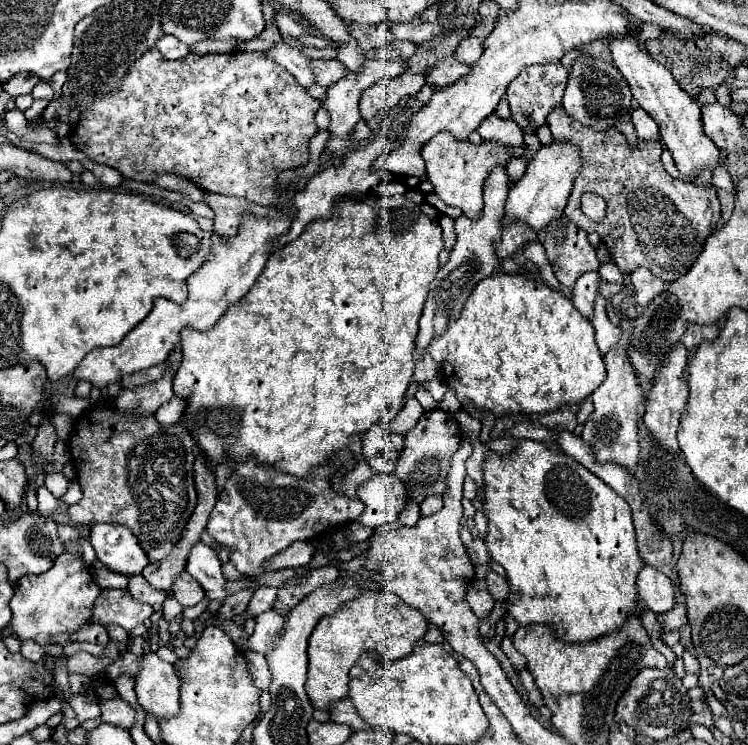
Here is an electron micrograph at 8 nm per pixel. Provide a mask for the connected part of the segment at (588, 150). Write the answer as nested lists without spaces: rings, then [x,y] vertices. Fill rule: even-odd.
[[[559,107],[551,111],[547,117],[553,141],[569,141],[573,143],[579,153],[581,153],[581,171],[575,177],[573,191],[569,197],[569,203],[565,207],[565,215],[577,223],[579,229],[583,231],[595,231],[601,237],[601,243],[609,249],[609,255],[613,257],[615,265],[621,269],[621,273],[631,273],[637,267],[647,267],[655,277],[671,283],[685,275],[691,265],[695,263],[697,255],[703,249],[705,239],[717,229],[721,221],[721,205],[715,193],[715,187],[711,185],[699,185],[699,183],[689,183],[681,179],[673,179],[661,163],[661,143],[659,141],[649,141],[649,143],[639,143],[635,149],[627,145],[627,139],[621,131],[611,129],[611,131],[591,131],[589,127],[583,127],[581,123],[575,123],[575,119],[567,117],[567,113]],[[583,193],[597,193],[607,201],[607,215],[601,223],[589,221],[587,215],[581,211],[579,197]]]

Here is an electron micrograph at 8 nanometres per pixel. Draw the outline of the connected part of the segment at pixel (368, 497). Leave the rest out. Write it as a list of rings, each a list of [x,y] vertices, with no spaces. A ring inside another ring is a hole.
[[[373,475],[359,489],[359,499],[365,503],[365,511],[359,517],[359,525],[375,529],[385,523],[395,523],[399,513],[407,503],[407,493],[403,491],[403,483],[389,475]]]

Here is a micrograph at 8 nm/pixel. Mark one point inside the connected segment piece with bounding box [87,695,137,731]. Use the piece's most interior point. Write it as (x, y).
(116, 711)

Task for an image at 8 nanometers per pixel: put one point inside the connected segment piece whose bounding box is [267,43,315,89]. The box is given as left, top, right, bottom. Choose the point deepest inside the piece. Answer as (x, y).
(299, 66)

